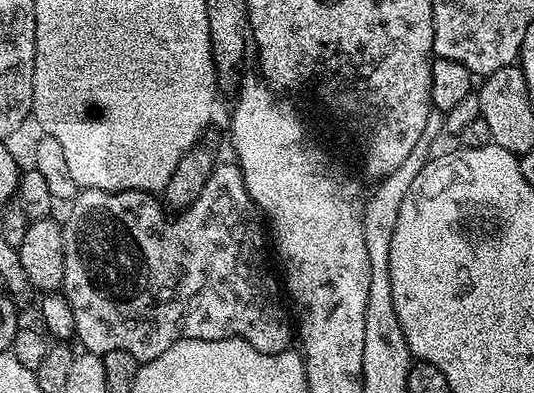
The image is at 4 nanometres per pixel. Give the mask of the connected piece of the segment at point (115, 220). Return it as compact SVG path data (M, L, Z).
M234 161L227 162L224 166L223 163L216 165L214 172L209 176L209 184L205 184L205 188L201 191L201 196L197 196L197 200L193 200L193 204L189 204L182 212L176 213L172 222L170 218L172 215L165 209L164 203L154 193L145 190L80 189L70 206L71 211L67 214L67 222L62 223L65 276L61 293L69 300L69 304L73 308L75 338L83 345L80 347L86 353L102 356L107 352L121 349L129 352L142 364L161 356L161 352L165 352L170 346L186 338L209 340L210 342L226 338L240 338L253 348L257 348L257 352L262 354L282 354L284 350L292 349L291 338L293 342L297 330L293 325L293 314L289 309L288 299L281 289L280 279L279 282L275 279L275 270L271 267L270 256L267 255L269 238L268 235L267 238L263 235L265 218L253 200L253 196L249 196L249 188L245 188L243 174Z

